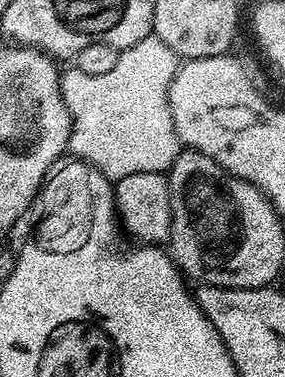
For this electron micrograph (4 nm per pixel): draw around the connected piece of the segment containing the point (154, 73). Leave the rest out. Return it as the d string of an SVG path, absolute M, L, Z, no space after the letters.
M154 36L141 40L135 46L131 46L127 50L120 50L119 59L116 66L109 72L104 72L102 76L85 76L85 72L71 68L67 74L64 73L61 78L61 93L67 103L67 111L71 113L73 125L71 128L71 140L69 150L76 159L83 159L84 162L90 162L100 170L110 180L118 180L125 176L133 176L133 172L157 172L158 174L170 171L171 165L175 163L175 158L179 155L181 143L175 125L171 119L171 109L169 108L169 88L171 82L175 79L175 73L179 71L181 62L167 45L160 38Z

